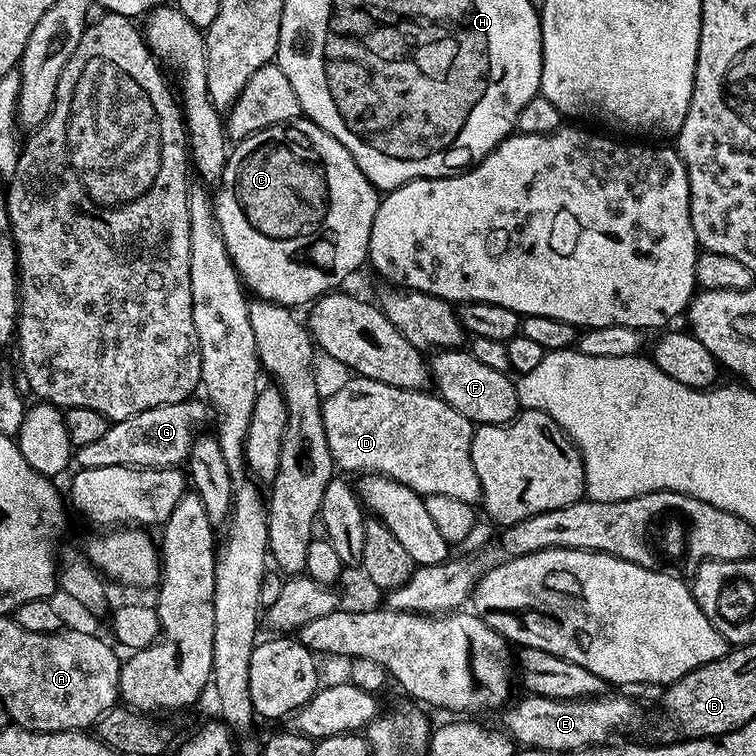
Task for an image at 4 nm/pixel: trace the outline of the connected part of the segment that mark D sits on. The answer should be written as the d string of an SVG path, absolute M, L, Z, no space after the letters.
M365 376L351 379L322 400L326 442L337 469L389 476L423 497L446 494L470 505L481 499L472 461L471 421L431 391L390 386Z

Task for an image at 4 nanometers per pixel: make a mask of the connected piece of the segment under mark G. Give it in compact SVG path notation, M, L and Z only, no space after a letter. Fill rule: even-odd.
M189 398L182 402L174 402L166 406L154 406L150 410L142 410L142 414L134 414L125 420L109 423L106 434L98 438L98 442L89 442L87 446L76 448L74 460L80 468L97 468L98 466L130 466L131 468L175 468L187 461L192 450L194 433L208 420L210 408L203 399Z

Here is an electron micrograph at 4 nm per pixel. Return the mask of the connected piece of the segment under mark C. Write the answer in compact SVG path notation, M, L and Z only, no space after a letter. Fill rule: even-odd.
M307 118L289 120L286 124L275 124L269 128L258 130L239 141L228 153L228 161L219 178L216 190L217 192L214 192L214 207L220 233L226 242L226 250L230 254L233 266L236 267L237 274L240 275L245 289L253 297L268 300L271 304L285 306L305 304L308 306L319 300L321 296L326 296L329 292L339 289L343 285L340 283L347 276L354 275L368 260L370 234L374 226L376 211L382 199L381 193L369 182L366 174L362 174L362 170L358 166L358 162L354 162L350 150L346 150L346 146L342 146L342 142L338 142L338 138L326 134L326 130L318 127L313 120Z

